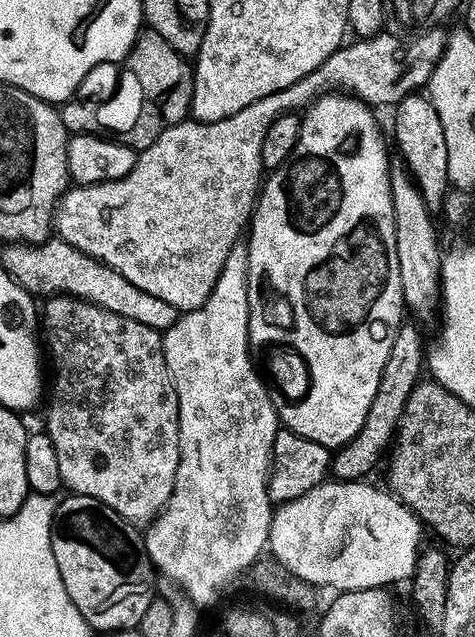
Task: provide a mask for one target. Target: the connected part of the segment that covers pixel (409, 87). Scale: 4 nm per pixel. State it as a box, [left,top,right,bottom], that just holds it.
[54,28,448,312]

